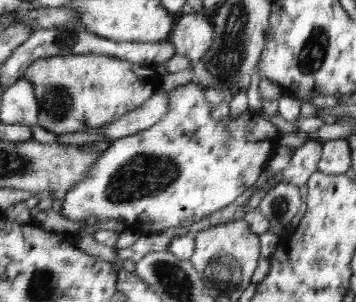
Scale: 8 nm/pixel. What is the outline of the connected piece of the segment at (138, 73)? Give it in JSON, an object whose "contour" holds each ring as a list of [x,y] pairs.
{"contour":[[[90,53],[87,55],[51,56],[35,60],[25,70],[23,80],[31,83],[39,106],[37,124],[57,135],[103,128],[121,116],[143,106],[157,92],[162,76],[152,66],[137,65],[117,57]]]}

